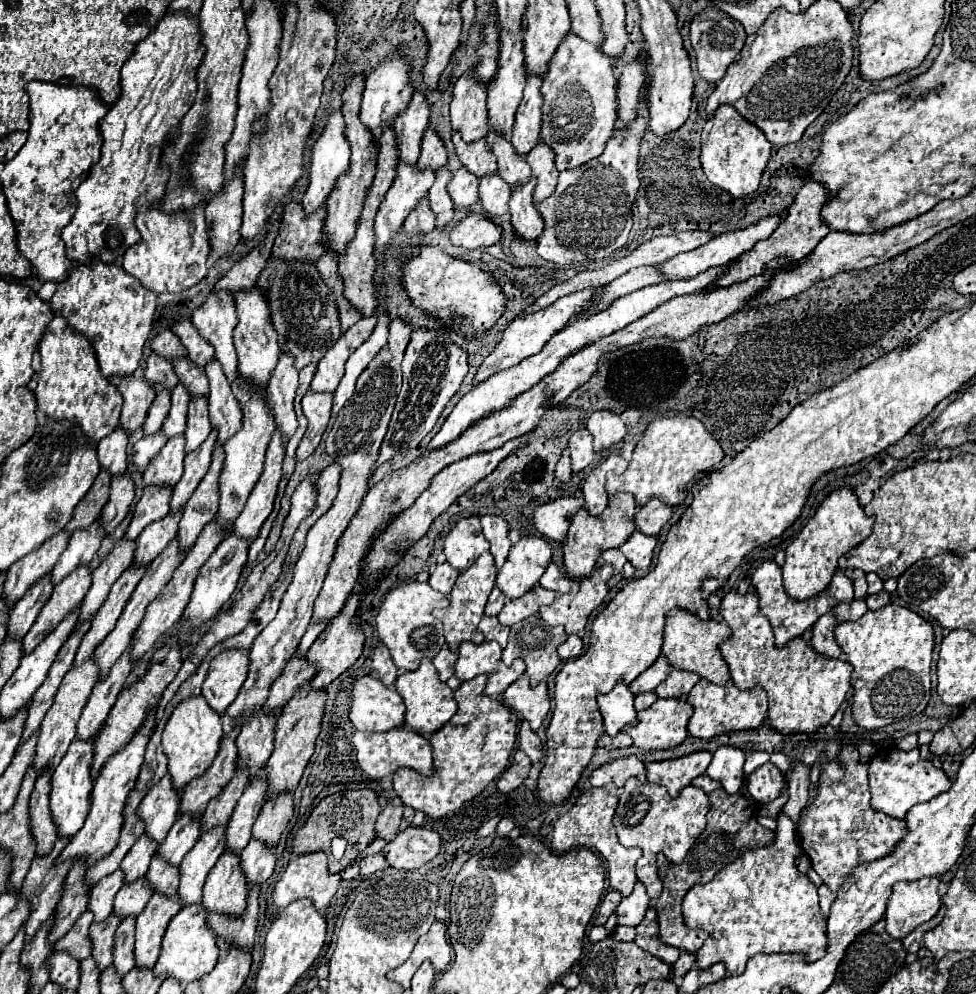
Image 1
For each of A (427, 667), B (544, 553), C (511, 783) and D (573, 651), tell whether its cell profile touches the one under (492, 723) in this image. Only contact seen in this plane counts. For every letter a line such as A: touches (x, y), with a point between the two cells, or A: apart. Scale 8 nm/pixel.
A: touches (452, 715)
B: apart
C: touches (506, 767)
D: apart

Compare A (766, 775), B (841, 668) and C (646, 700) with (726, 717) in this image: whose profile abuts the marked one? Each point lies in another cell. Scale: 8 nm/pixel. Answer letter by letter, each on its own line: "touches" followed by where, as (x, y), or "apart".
A: apart
B: touches (753, 688)
C: apart

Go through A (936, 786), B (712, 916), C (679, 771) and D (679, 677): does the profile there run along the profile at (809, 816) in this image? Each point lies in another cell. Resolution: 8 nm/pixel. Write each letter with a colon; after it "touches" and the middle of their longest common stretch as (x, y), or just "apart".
A: touches (872, 805)
B: touches (797, 835)
C: apart
D: apart

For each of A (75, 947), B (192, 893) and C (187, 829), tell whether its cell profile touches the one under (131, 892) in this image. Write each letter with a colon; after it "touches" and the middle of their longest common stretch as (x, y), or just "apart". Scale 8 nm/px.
A: apart
B: apart
C: apart

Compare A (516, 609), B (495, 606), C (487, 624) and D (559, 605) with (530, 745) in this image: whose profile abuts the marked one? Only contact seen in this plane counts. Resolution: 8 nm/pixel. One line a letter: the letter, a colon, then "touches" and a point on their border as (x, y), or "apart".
A: apart
B: apart
C: apart
D: apart

